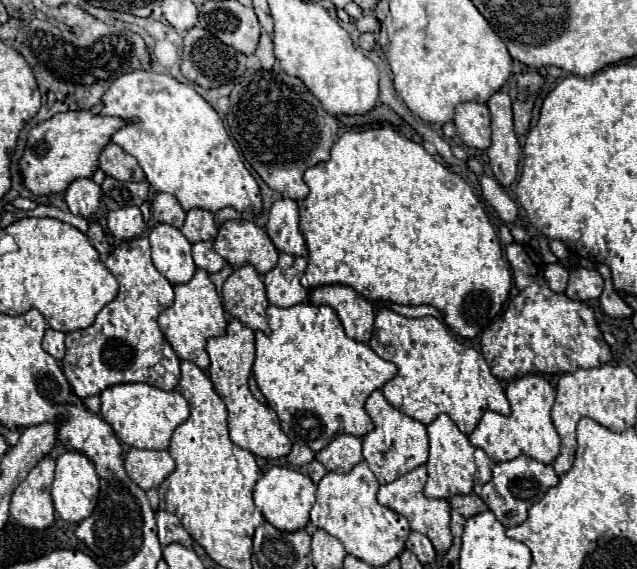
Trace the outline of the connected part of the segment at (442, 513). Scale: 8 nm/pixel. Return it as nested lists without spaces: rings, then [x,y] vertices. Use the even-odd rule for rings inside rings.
[[[420,465],[416,467],[414,471],[398,477],[396,481],[392,483],[386,483],[386,485],[380,485],[380,491],[378,491],[378,503],[404,515],[410,523],[410,527],[418,533],[424,533],[432,545],[436,547],[436,551],[444,553],[450,549],[452,545],[452,535],[450,535],[450,505],[446,499],[426,499],[422,489],[424,489],[424,483],[426,483],[426,465]]]

